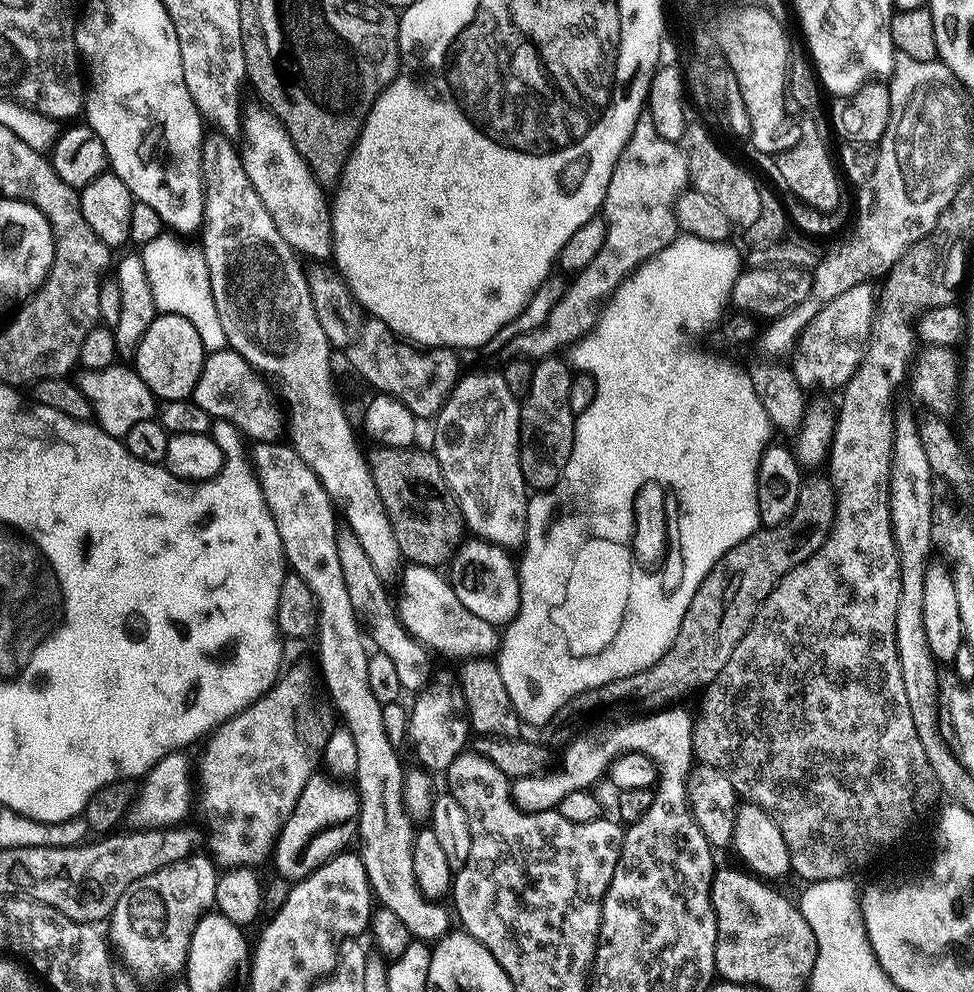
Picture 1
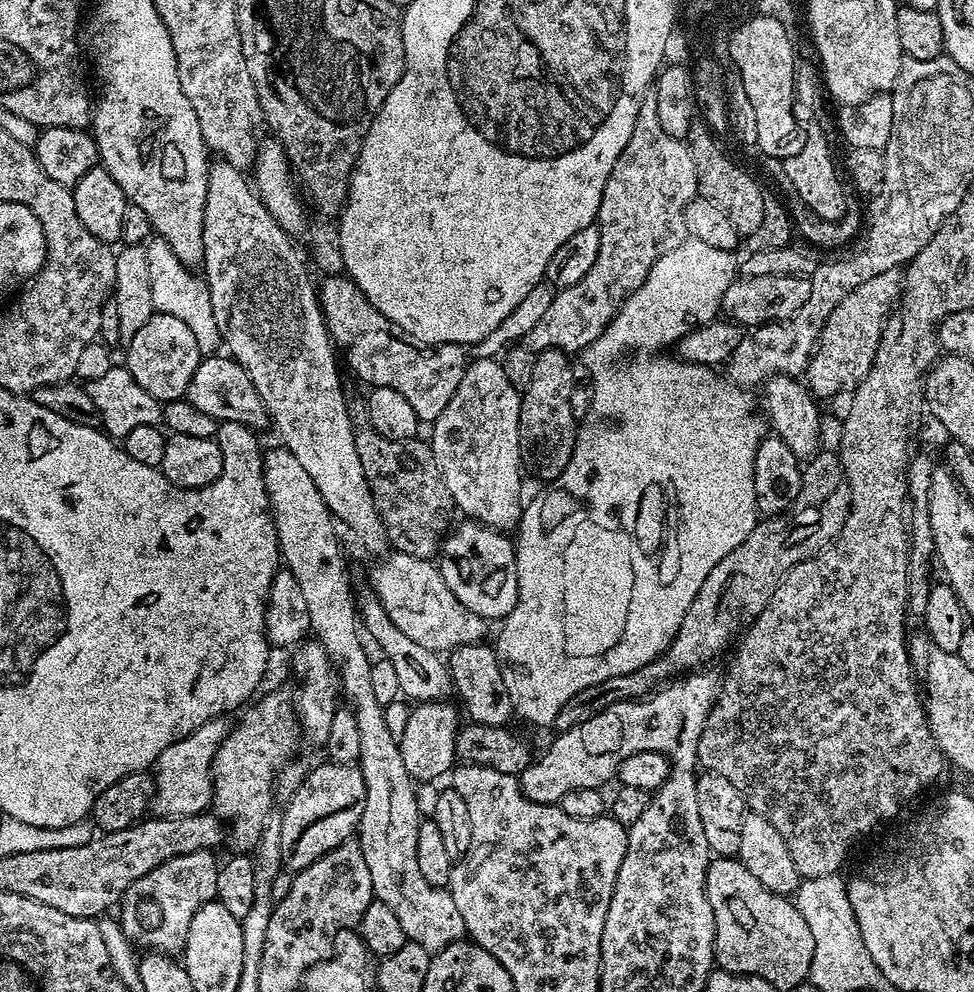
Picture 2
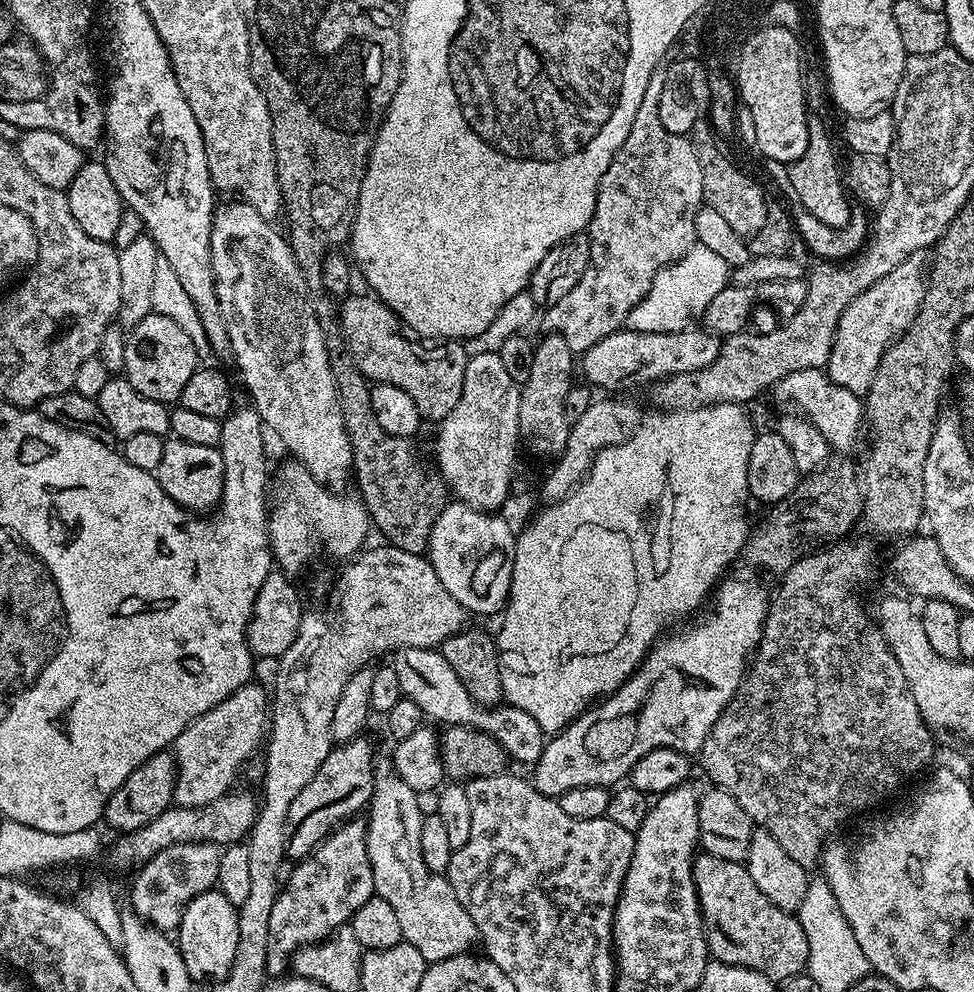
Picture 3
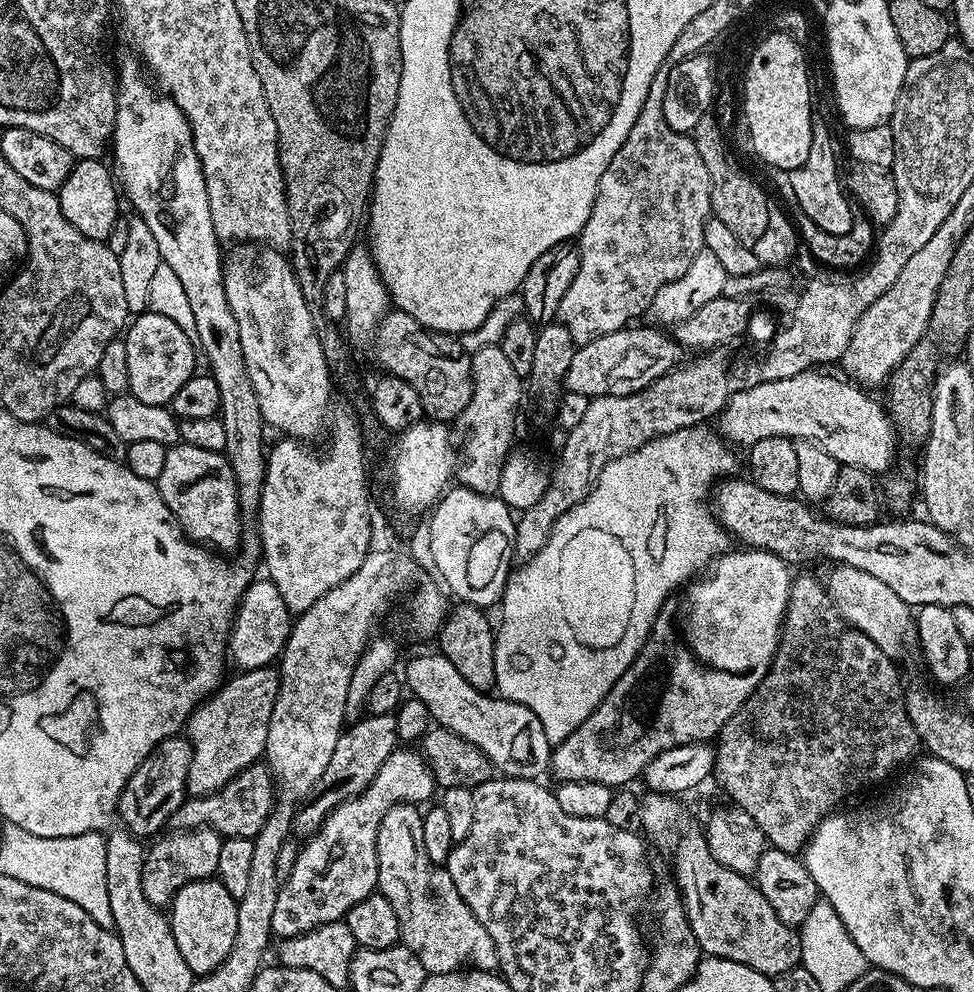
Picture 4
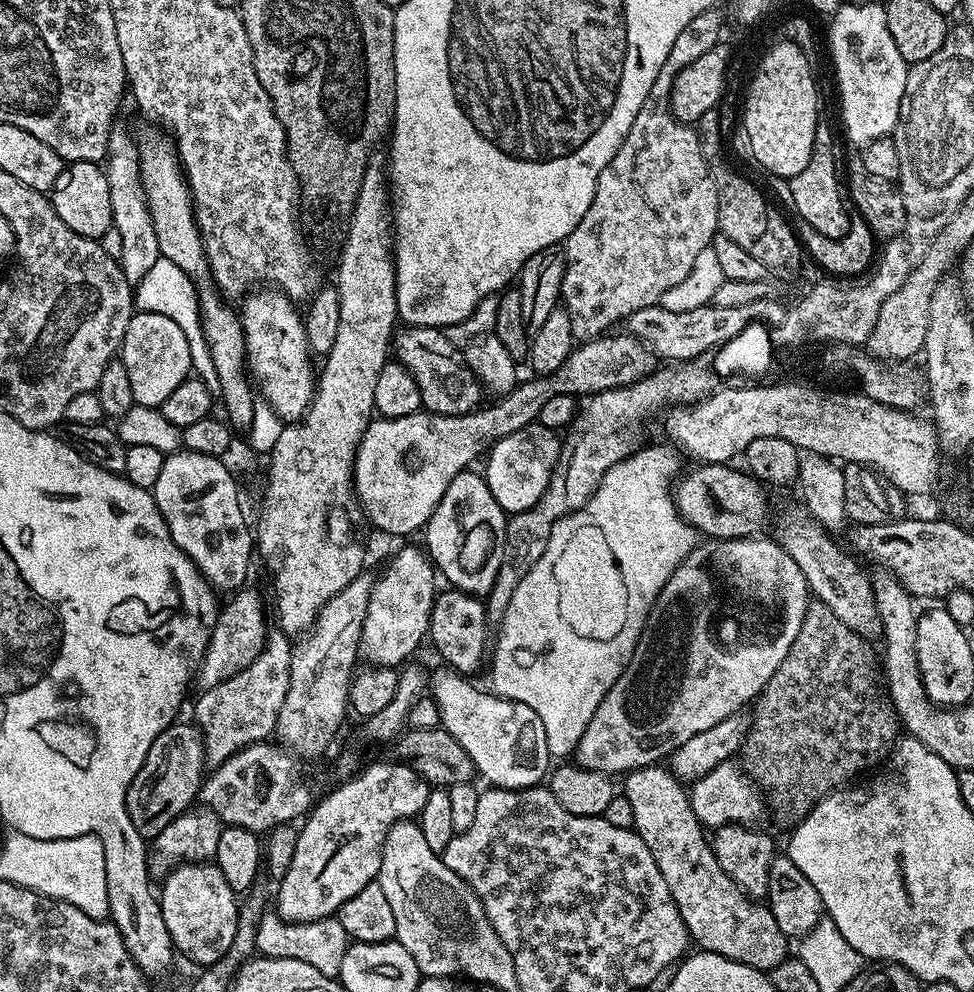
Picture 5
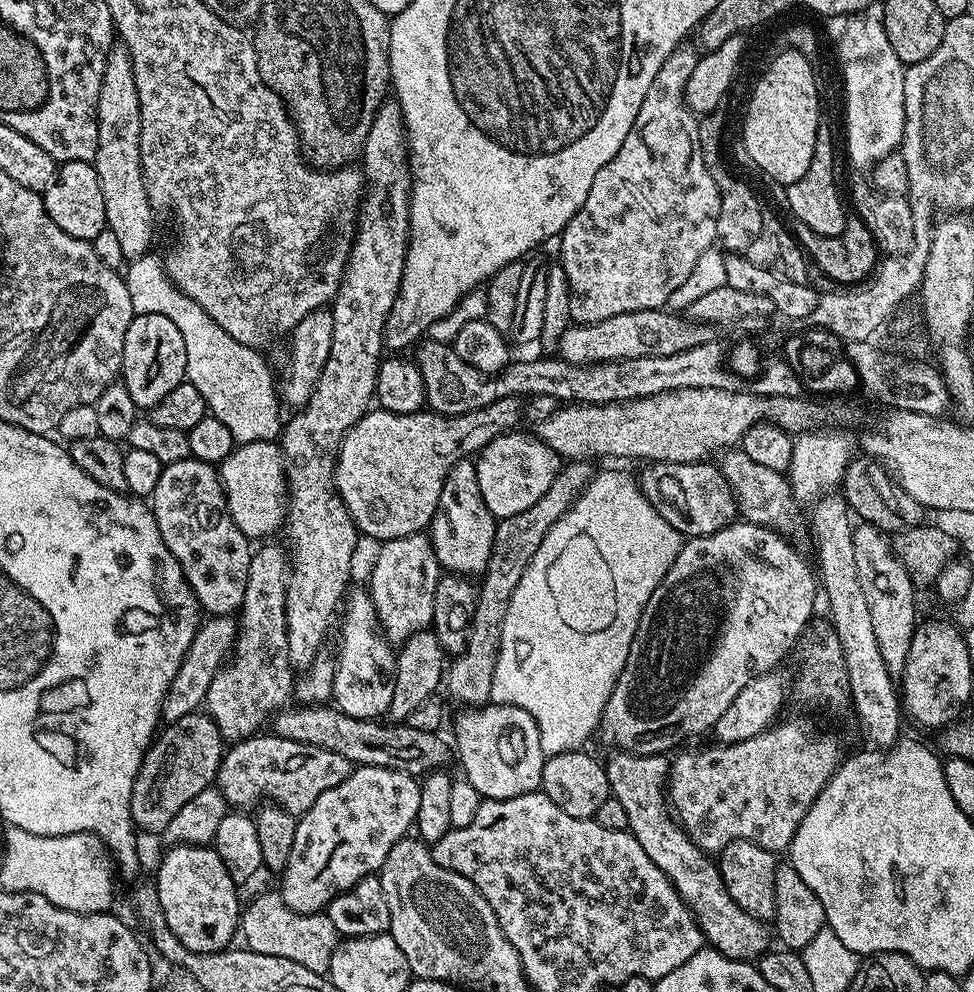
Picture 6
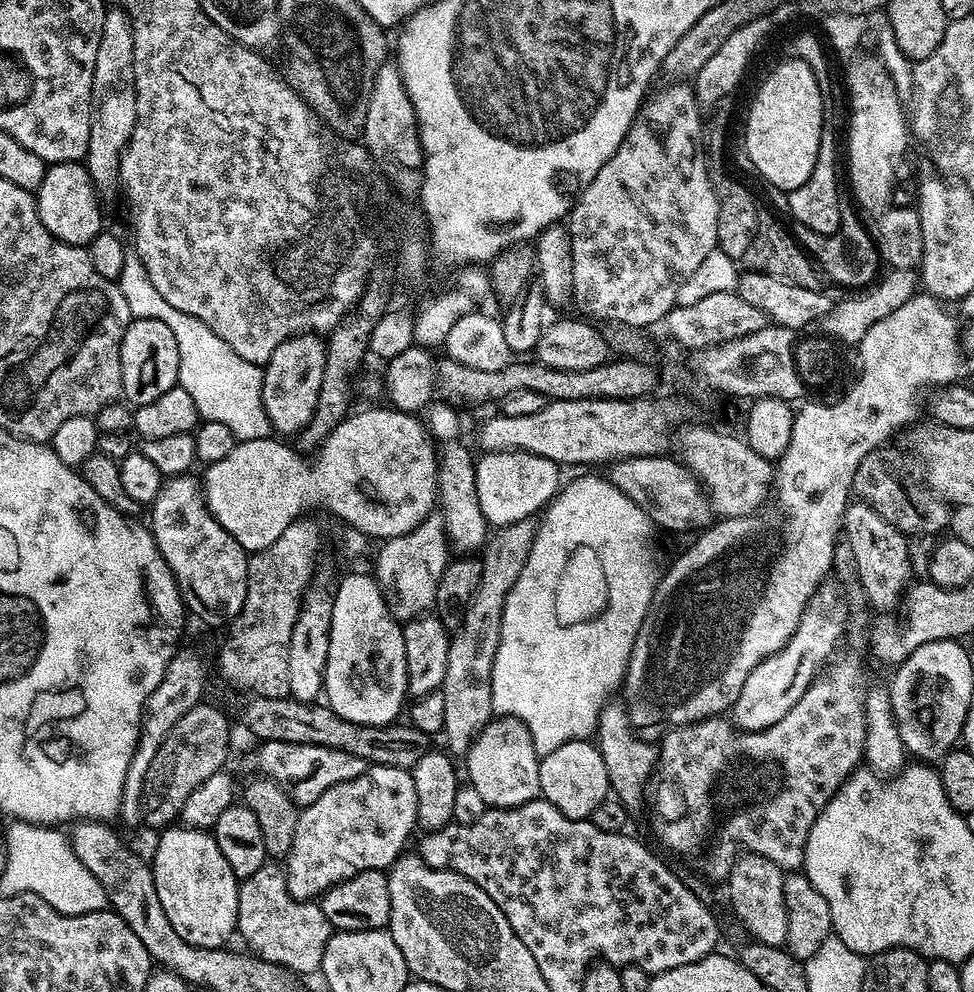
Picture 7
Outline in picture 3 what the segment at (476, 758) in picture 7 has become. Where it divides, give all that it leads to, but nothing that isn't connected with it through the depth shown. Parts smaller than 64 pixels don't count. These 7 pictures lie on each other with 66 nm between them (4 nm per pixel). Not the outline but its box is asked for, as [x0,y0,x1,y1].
[390,648,546,765]

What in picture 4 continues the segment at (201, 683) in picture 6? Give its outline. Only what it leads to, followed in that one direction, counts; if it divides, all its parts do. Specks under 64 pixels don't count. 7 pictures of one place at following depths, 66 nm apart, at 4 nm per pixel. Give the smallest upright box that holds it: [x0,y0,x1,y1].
[228,578,294,671]

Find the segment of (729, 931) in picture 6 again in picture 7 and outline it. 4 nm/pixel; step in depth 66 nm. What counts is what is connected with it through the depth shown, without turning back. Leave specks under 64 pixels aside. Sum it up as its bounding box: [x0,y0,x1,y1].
[594,702,660,810]

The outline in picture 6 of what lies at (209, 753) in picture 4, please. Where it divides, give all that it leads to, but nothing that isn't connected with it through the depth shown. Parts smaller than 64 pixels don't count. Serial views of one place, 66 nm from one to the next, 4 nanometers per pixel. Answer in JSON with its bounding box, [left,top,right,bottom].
[203,544,294,742]

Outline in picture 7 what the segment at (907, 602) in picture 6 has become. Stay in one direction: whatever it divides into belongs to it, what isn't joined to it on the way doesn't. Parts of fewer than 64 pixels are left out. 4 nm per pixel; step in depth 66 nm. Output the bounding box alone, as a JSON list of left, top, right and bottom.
[842,502,913,614]

